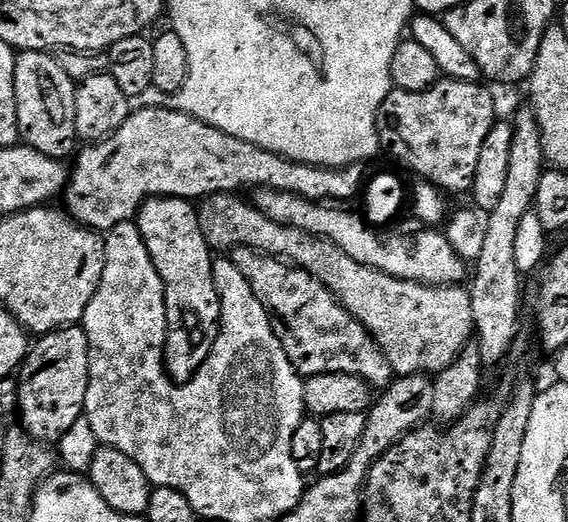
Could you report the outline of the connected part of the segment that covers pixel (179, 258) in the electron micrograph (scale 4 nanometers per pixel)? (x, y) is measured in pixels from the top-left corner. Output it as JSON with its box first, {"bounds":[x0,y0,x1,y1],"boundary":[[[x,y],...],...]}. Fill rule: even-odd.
{"bounds":[136,199,222,383],"boundary":[[[147,199],[136,216],[148,257],[160,273],[164,292],[164,371],[175,383],[189,383],[212,353],[222,322],[222,296],[218,293],[216,259],[200,229],[198,207],[188,199]]]}

